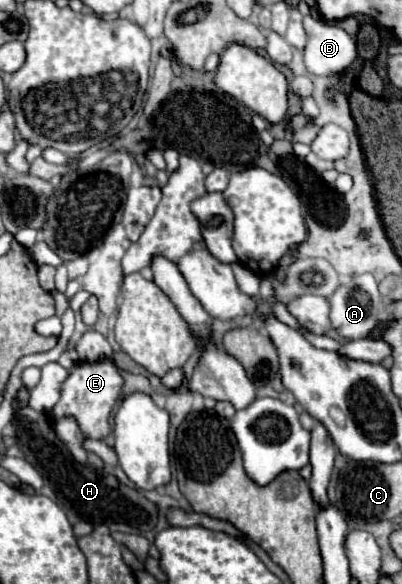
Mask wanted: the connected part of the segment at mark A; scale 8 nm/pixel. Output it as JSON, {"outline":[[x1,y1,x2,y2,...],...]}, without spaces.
{"outline":[[371,274,353,276,353,280,345,286,339,286,331,296,331,324,345,340,361,340,371,334,371,330,379,322,379,314,383,308,381,294,377,290,377,282]]}

